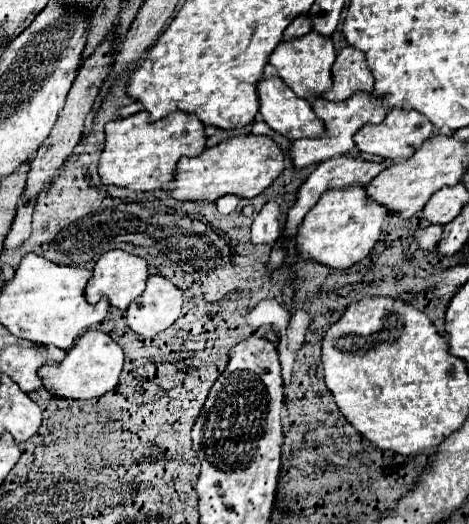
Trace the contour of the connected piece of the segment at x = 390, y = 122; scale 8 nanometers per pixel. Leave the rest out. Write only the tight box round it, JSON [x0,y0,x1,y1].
[355,108,433,162]

